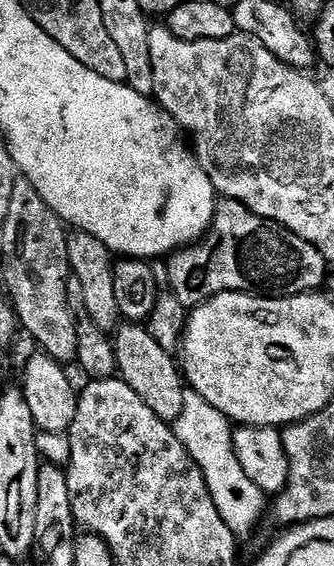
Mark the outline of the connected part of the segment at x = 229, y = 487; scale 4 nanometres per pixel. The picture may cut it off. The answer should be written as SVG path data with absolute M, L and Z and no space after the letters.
M185 390L185 405L181 409L181 417L177 417L173 424L175 436L185 445L189 457L201 469L205 477L205 485L209 485L209 493L213 497L213 505L217 505L217 513L221 513L221 521L229 525L236 533L251 531L255 522L263 515L265 496L249 477L245 477L245 469L241 469L241 461L237 461L237 453L233 449L231 436L233 424L205 397L201 397L193 390Z

